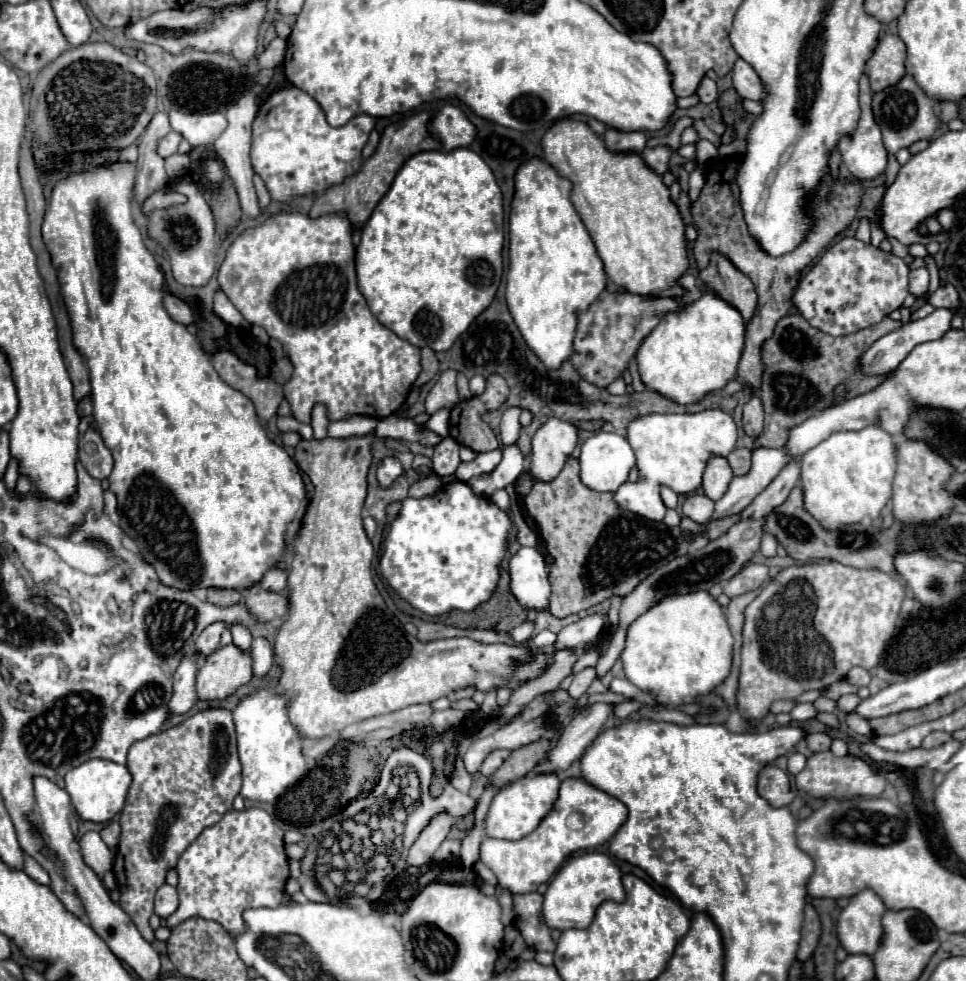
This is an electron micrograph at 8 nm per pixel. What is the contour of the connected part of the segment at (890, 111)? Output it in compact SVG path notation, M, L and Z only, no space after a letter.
M906 74L894 88L886 88L872 96L872 112L874 120L882 130L884 146L890 154L890 162L894 162L894 154L900 148L908 148L918 140L930 140L934 130L938 128L938 118L932 110L932 100L922 92L922 88L914 82L910 74Z

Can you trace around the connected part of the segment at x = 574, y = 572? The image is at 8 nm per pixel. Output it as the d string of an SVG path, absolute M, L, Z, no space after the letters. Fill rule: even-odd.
M568 458L562 472L552 482L536 482L532 492L526 496L526 510L536 520L540 534L546 542L546 550L552 558L550 564L550 612L558 618L564 618L568 614L588 610L590 606L618 594L626 596L632 592L648 574L650 570L658 570L666 564L666 560L674 560L678 556L684 556L690 548L690 540L682 538L680 528L668 528L662 522L646 520L638 514L632 514L628 510L622 510L614 498L612 492L594 492L588 486L580 482L580 464L576 458Z

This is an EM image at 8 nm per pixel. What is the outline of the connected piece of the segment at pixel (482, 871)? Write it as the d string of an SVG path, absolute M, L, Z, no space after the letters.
M476 862L476 864L474 864L474 872L478 874L478 878L480 878L482 882L488 882L488 884L492 884L492 886L496 886L496 878L494 878L494 874L492 874L492 870L490 870L488 866L484 866L482 862Z

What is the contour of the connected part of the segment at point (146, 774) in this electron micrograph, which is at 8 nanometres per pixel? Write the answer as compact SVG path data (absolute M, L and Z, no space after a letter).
M210 708L198 712L180 726L136 742L128 752L128 770L132 774L132 786L126 798L126 806L120 812L122 832L112 870L120 888L118 904L122 906L122 910L126 910L126 914L130 914L142 938L154 942L154 930L150 928L148 918L152 916L154 894L164 884L166 872L176 866L180 854L198 838L204 828L216 824L224 816L224 812L232 808L232 800L240 792L242 774L230 710Z

